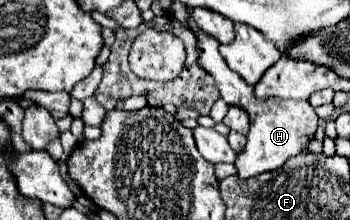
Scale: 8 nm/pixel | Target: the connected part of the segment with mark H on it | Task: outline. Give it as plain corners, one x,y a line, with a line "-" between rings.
190,18
190,28
198,38
198,48
200,48
200,66
210,72
216,80
216,86
220,90
220,98
226,104
234,104
238,108
244,108
250,116
250,132
248,132
248,142
246,148
238,154
236,158
236,168
240,178
252,178
262,172
278,170
288,158
298,156
300,152
306,150
308,142
314,138
316,128
318,128
318,116
316,110
312,108
310,102
306,100
282,100
282,98
266,98
258,100
254,96
254,88
248,86
240,74
230,70
224,62
224,58
218,52
218,40
202,34
202,30
196,28
196,24

